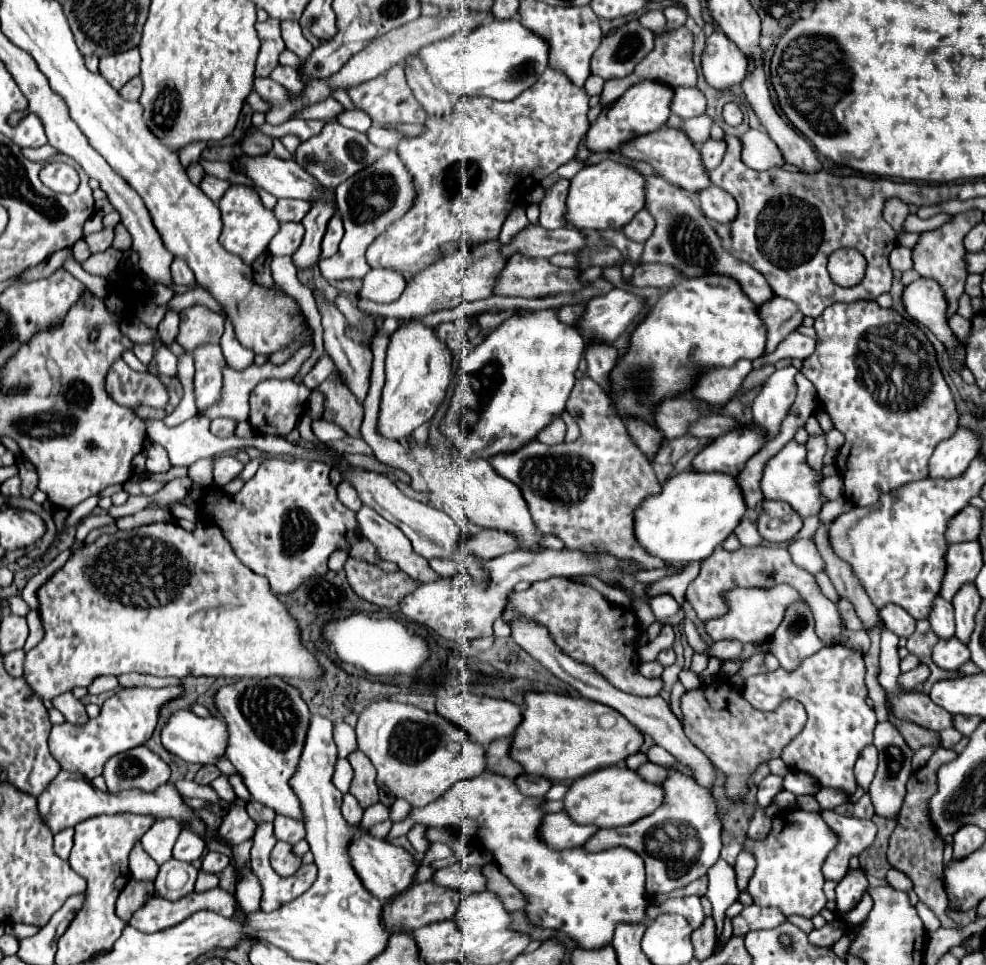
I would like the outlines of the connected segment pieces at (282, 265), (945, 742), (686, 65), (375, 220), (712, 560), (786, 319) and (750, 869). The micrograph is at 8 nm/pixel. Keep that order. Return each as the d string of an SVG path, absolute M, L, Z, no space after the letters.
M291 256L273 257L270 268L275 284L300 303L303 314L306 315L308 323L315 331L313 337L315 349L293 378L296 383L301 383L325 351L321 317L312 291L303 286L297 278L298 269L295 267Z
M952 727L952 729L944 729L944 731L940 731L940 737L942 737L940 745L942 745L944 749L952 749L952 747L962 739L962 733L956 731L956 729Z
M680 27L674 33L662 33L656 37L656 47L652 53L648 53L644 57L644 61L634 69L632 75L622 77L622 79L610 79L604 85L602 91L602 103L608 105L612 101L616 101L628 87L640 83L640 81L658 81L664 83L668 87L694 87L696 85L696 67L692 61L692 47L694 47L694 37L690 33L690 29Z
M388 151L382 159L378 159L374 165L362 169L354 177L346 179L336 187L336 203L338 203L338 213L342 213L344 221L344 239L340 243L340 249L334 257L320 259L320 271L328 281L338 281L338 279L352 279L358 277L362 279L370 269L366 263L366 249L368 245L398 217L402 217L414 201L416 189L414 183L404 169L402 161L398 159L396 151Z
M772 545L772 547L740 547L736 551L726 551L722 547L718 547L706 561L702 561L702 571L700 575L688 585L686 591L686 601L694 607L694 611L698 613L698 617L702 621L710 619L710 617L718 617L722 613L726 613L726 605L722 599L722 593L726 589L732 587L770 587L770 585L778 585L778 583L786 583L790 587L794 587L804 601L810 605L812 613L816 615L816 633L820 637L820 641L824 645L834 645L840 641L840 617L836 615L836 607L830 605L830 599L824 597L824 593L820 591L814 575L806 573L804 569L798 569L792 559L790 553L786 551L784 545Z
M774 295L768 303L758 307L760 319L766 325L766 353L772 353L776 345L802 323L802 313L794 301Z
M740 851L738 859L736 859L736 865L734 865L736 879L738 879L738 889L740 891L746 891L746 885L748 885L752 873L754 873L754 867L756 867L754 857L750 853L746 853L746 851Z

